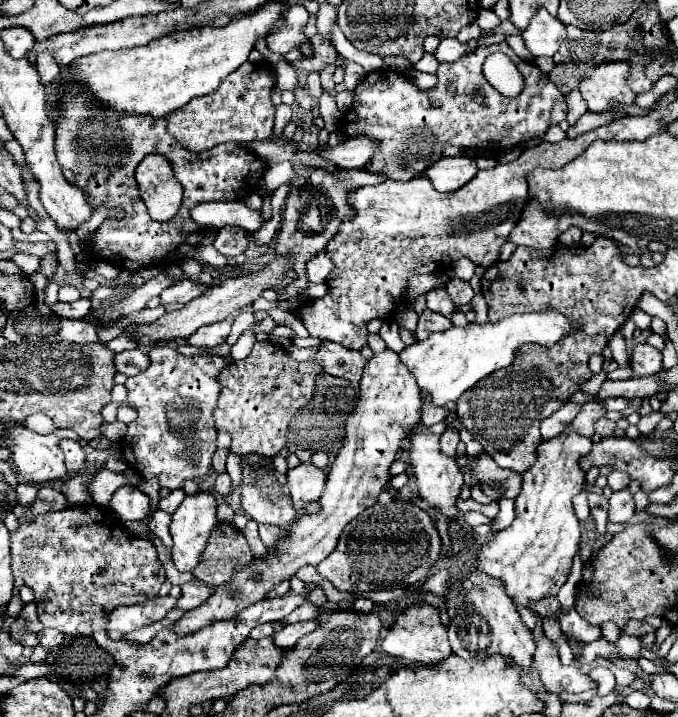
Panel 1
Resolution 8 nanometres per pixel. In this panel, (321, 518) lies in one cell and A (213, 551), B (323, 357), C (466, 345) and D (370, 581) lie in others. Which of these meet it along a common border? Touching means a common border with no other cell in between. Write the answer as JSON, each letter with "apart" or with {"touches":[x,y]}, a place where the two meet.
{"A":{"touches":[234,570]},"B":{"touches":[362,372]},"C":{"touches":[411,375]},"D":{"touches":[342,532]}}

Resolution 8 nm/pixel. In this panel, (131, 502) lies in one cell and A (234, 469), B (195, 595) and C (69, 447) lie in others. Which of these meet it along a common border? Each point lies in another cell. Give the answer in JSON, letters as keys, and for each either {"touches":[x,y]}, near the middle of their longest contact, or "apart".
{"A":"apart","B":"apart","C":"apart"}

